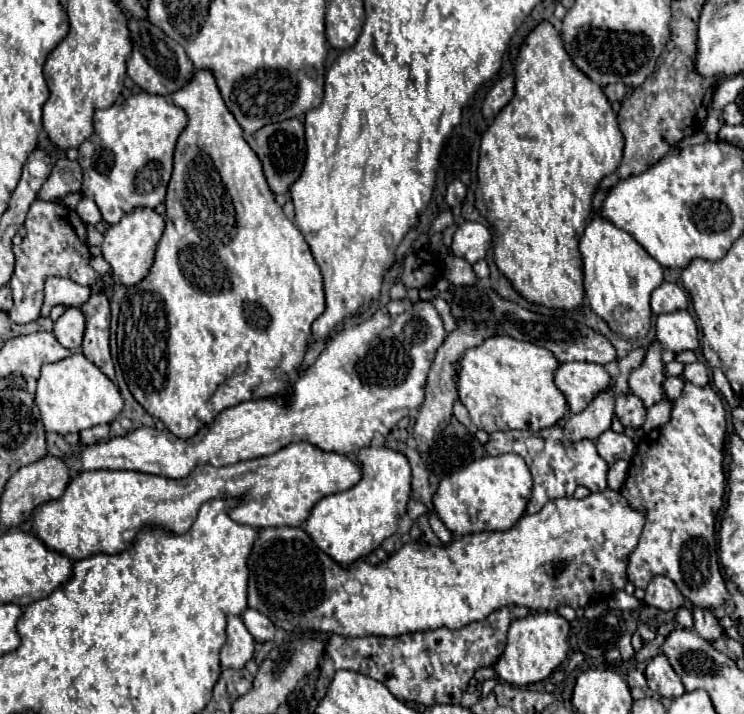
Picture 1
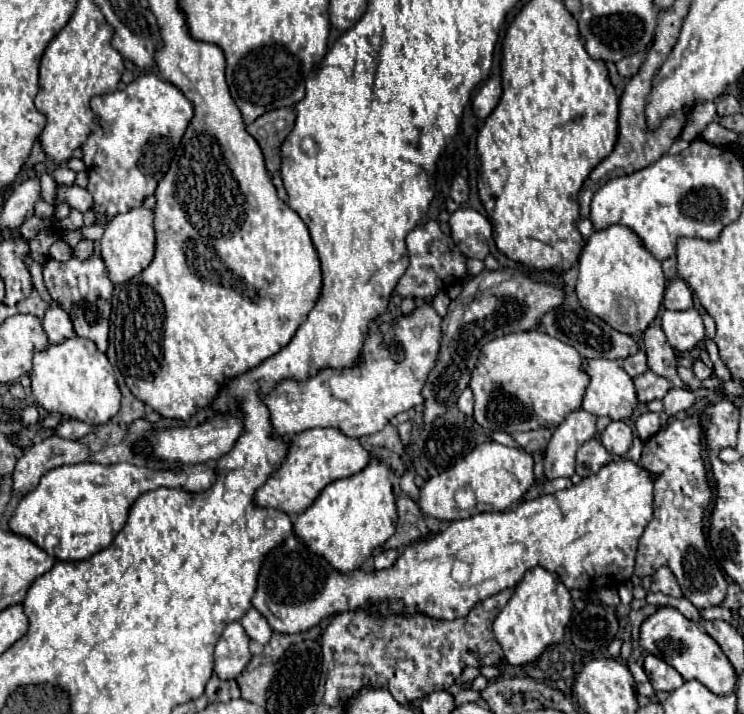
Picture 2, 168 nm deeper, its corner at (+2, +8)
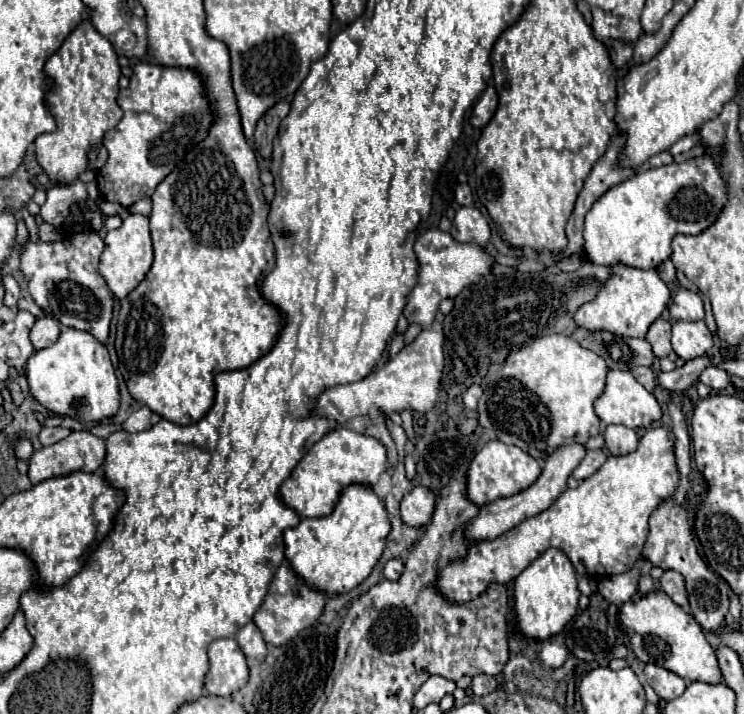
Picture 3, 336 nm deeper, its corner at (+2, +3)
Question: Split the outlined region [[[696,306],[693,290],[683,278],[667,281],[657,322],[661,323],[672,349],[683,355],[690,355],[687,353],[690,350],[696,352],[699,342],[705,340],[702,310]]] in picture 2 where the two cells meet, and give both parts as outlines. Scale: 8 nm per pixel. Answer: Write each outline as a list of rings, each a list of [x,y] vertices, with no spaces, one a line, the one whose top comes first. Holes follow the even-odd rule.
[[[678,276],[674,280],[667,281],[662,309],[683,311],[696,306],[697,302],[693,290],[683,278]]]
[[[698,307],[683,311],[662,309],[657,322],[661,323],[672,349],[683,355],[690,355],[687,353],[690,350],[696,352],[699,342],[706,336],[701,314]]]

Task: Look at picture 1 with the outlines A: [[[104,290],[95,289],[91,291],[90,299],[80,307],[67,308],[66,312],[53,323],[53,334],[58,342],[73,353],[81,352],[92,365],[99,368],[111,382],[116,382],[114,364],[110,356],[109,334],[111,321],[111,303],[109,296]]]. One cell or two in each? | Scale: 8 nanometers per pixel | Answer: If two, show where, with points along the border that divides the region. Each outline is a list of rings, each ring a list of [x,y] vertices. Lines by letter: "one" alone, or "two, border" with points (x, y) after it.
A: two, border (80, 307), (79, 309), (84, 314), (86, 321), (80, 351)

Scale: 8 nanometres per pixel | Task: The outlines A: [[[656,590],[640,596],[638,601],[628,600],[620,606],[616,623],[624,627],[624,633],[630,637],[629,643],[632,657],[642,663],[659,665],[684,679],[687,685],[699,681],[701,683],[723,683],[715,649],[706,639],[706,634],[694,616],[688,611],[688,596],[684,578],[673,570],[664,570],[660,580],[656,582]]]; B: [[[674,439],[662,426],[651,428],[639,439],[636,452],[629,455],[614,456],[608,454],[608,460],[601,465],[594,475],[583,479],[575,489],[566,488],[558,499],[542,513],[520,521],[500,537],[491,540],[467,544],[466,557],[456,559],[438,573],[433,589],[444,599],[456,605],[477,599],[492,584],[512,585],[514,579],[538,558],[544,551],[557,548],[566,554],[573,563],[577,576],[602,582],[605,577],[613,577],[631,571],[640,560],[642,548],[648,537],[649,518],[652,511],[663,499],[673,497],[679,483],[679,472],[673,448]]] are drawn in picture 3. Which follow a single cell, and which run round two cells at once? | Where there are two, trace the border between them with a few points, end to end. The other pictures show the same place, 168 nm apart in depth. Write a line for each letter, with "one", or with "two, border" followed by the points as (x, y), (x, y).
A: two, border (656, 589), (663, 591), (677, 604), (687, 609)
B: one

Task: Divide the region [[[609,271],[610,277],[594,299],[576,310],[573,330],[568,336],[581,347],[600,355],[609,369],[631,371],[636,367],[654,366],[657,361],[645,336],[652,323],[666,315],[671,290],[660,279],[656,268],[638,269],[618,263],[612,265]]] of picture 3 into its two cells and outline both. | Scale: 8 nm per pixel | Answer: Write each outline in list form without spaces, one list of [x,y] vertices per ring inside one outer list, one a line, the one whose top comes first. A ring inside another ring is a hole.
[[[623,263],[609,268],[610,277],[600,287],[594,299],[583,303],[573,316],[574,325],[589,331],[607,331],[622,337],[645,338],[648,328],[660,316],[666,315],[671,290],[655,269],[638,269]]]
[[[573,326],[570,339],[600,355],[609,369],[631,371],[636,367],[654,366],[652,346],[646,338],[622,337],[607,331],[589,331],[585,327]]]

